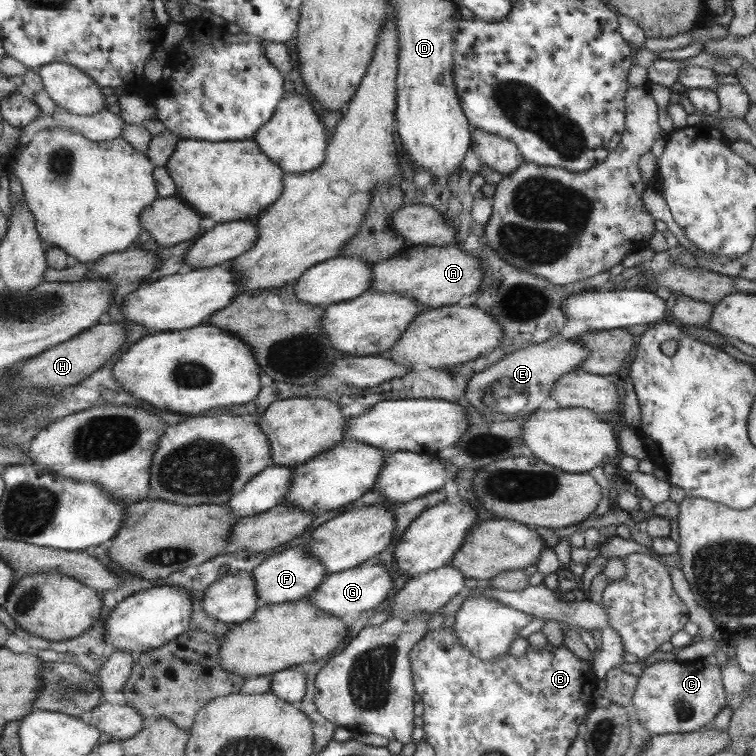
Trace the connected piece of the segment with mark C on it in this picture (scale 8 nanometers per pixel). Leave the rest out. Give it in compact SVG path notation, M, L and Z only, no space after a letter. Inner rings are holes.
M703 660L688 662L655 662L645 666L637 678L631 703L637 721L651 733L688 733L709 725L725 704L722 671L718 665L708 665Z

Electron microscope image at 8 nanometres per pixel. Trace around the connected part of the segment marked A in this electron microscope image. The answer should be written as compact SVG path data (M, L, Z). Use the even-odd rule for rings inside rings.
M409 245L387 260L371 263L371 282L367 290L373 289L379 293L403 293L419 301L423 308L436 309L457 305L463 296L473 294L479 288L482 277L483 269L479 259L471 257L467 251L459 247Z

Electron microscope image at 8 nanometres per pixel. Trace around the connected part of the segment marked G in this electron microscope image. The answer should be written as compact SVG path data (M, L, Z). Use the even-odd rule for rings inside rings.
M368 562L355 566L353 569L344 569L339 573L327 573L318 588L307 595L309 605L325 611L327 615L333 615L349 625L363 612L375 608L377 604L385 600L387 592L393 588L391 580L392 570L378 563Z

